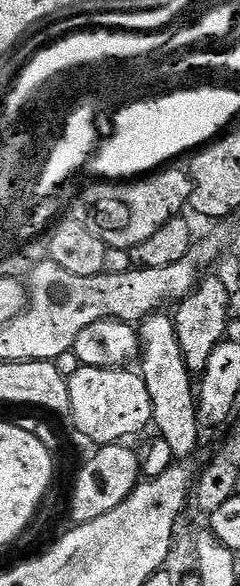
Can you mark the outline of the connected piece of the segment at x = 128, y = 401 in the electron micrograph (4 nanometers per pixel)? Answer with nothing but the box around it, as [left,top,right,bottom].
[69,367,153,446]

